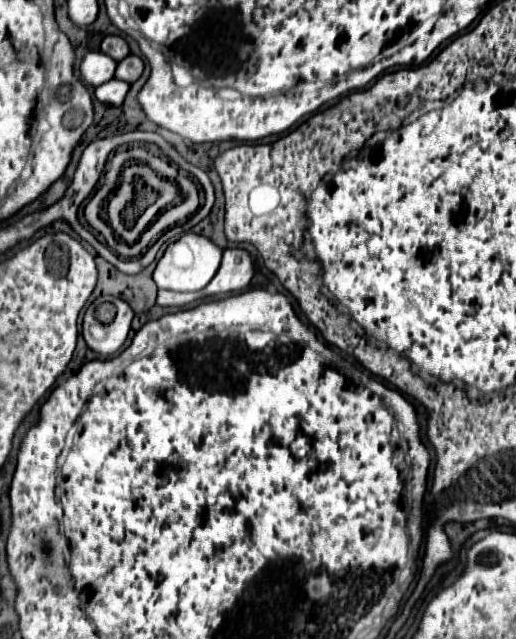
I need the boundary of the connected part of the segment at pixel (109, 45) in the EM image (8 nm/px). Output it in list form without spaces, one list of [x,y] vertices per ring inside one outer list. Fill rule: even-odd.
[[[106,36],[106,38],[102,40],[100,50],[102,50],[104,54],[108,54],[110,58],[114,58],[116,62],[122,60],[122,58],[126,58],[126,56],[130,54],[126,40],[120,38],[120,36]]]

